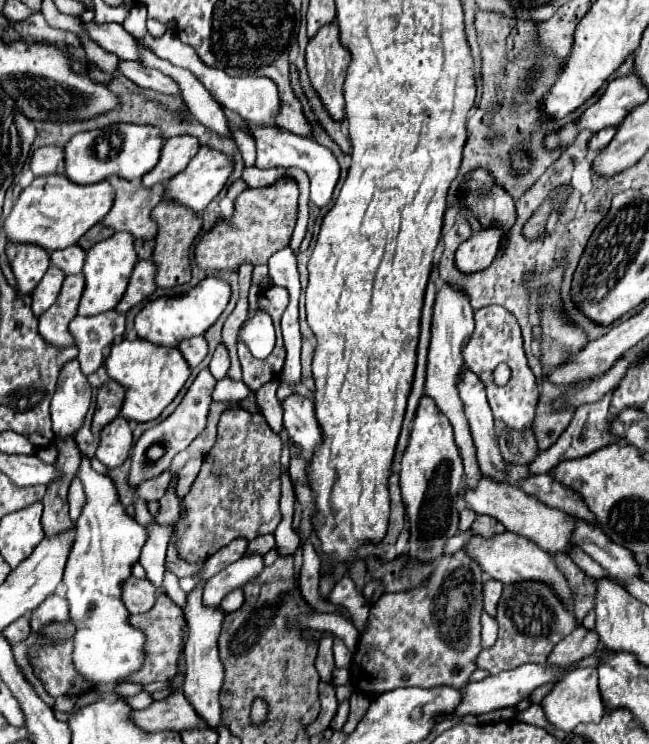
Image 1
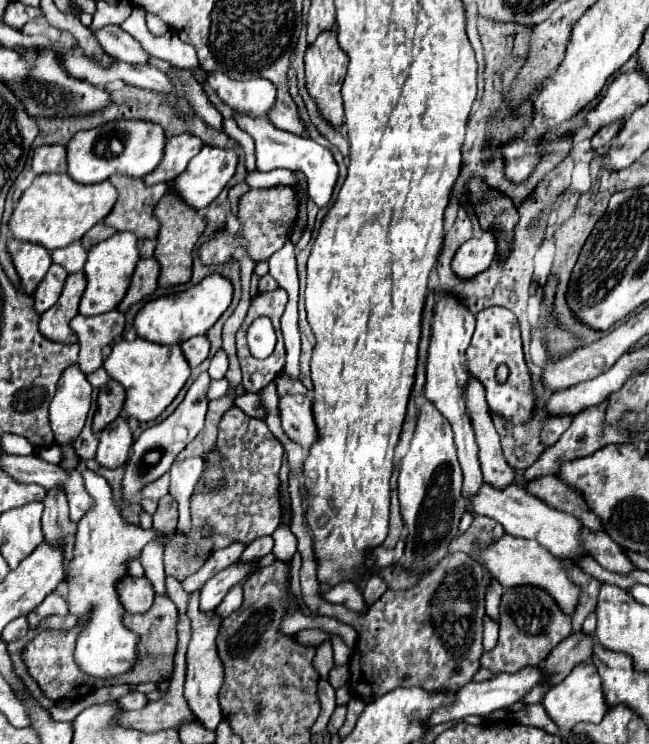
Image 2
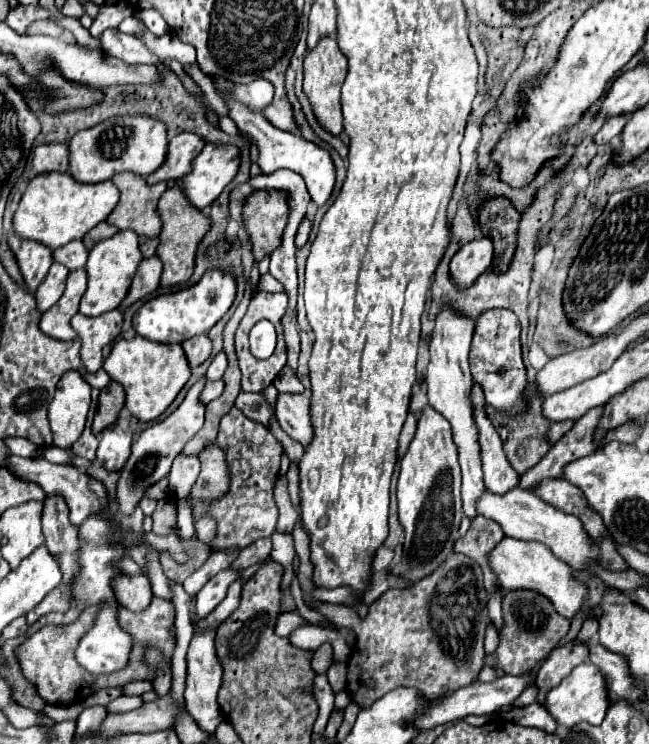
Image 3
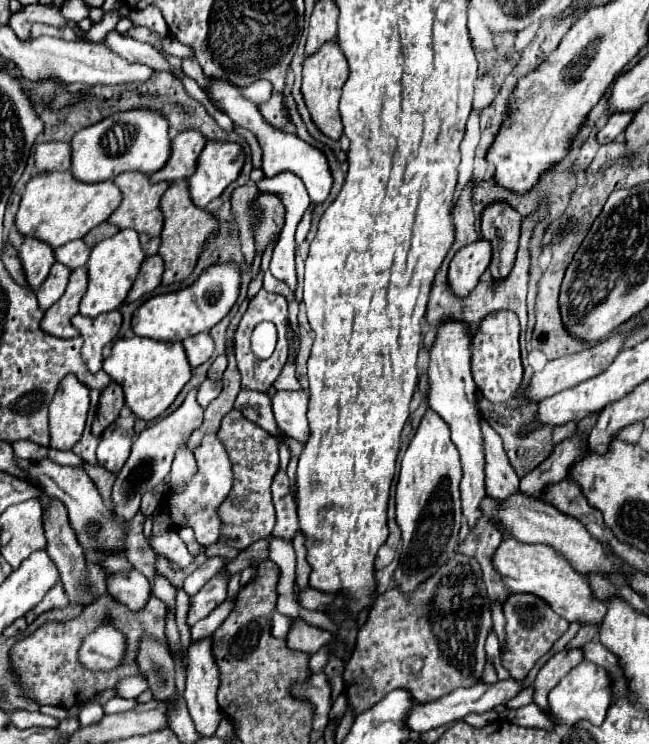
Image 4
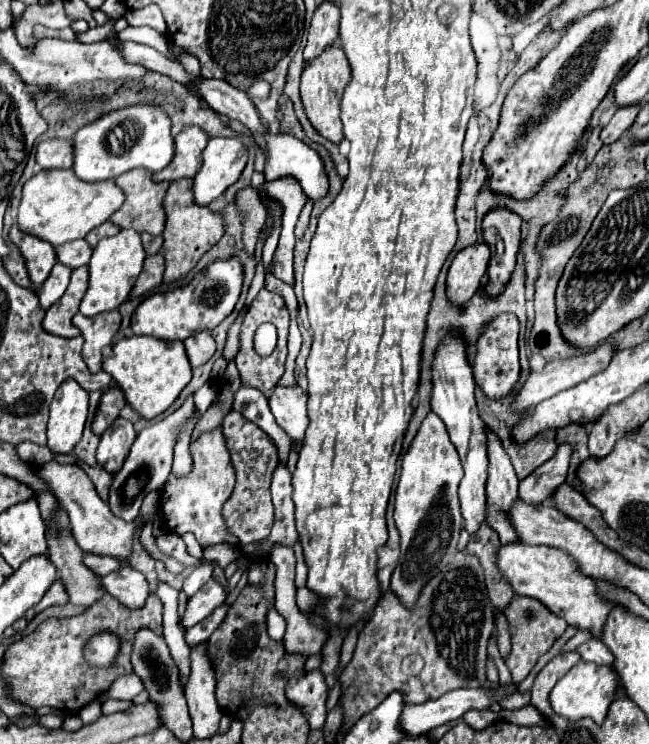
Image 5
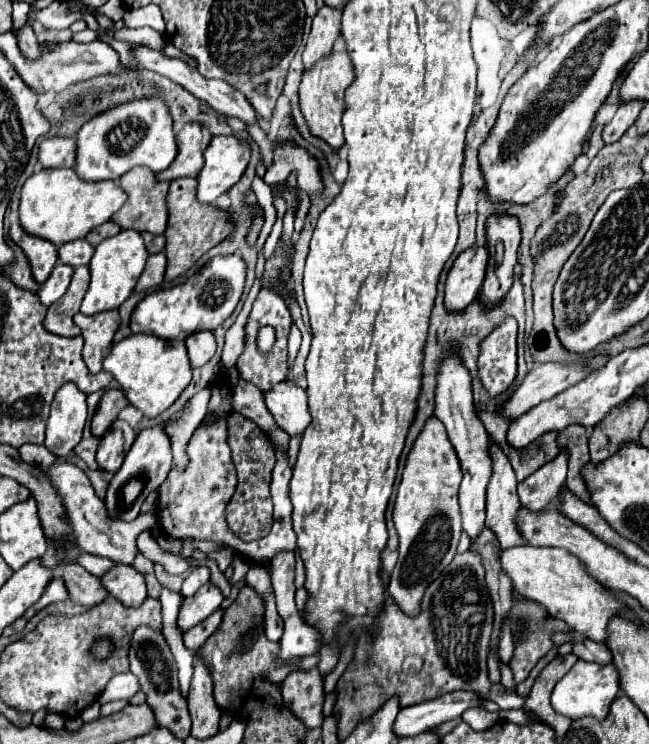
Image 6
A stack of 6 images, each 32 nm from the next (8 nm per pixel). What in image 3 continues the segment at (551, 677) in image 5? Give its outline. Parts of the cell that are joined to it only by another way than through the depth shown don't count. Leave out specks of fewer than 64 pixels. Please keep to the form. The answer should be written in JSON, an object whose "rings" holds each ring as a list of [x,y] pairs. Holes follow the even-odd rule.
{"rings":[[[570,640],[564,646],[558,646],[550,652],[550,656],[542,662],[540,670],[538,670],[538,680],[536,686],[540,688],[538,694],[538,702],[544,704],[546,692],[554,686],[560,684],[560,680],[564,676],[570,674],[570,670],[578,664],[582,664],[584,660],[588,660],[588,642],[576,642]]]}

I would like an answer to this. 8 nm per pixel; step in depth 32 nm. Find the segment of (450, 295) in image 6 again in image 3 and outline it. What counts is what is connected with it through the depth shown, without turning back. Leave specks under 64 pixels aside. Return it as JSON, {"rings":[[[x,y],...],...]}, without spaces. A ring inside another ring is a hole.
{"rings":[[[482,236],[464,244],[450,262],[452,278],[458,286],[470,286],[482,272],[486,272],[492,264],[494,244],[492,238]]]}

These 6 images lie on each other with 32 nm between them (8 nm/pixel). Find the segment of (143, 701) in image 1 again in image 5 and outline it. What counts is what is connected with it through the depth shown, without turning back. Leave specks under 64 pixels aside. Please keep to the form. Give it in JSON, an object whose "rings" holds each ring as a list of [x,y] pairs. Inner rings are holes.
{"rings":[[[106,700],[106,702],[102,704],[102,712],[104,712],[104,714],[124,712],[124,710],[128,710],[130,706],[134,706],[130,700]]]}

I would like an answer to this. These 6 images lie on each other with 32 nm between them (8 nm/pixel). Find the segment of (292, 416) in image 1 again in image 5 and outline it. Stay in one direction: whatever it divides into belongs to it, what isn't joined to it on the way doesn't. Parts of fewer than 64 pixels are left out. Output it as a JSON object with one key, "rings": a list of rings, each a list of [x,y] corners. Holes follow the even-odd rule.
{"rings":[[[276,386],[268,400],[270,400],[270,408],[278,426],[292,440],[302,442],[308,428],[308,414],[306,414],[308,394],[302,388]]]}

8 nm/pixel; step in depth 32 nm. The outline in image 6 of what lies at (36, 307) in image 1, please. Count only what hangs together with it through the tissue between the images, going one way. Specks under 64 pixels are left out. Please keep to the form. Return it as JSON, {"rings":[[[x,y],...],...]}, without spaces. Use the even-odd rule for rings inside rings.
{"rings":[[[58,262],[52,270],[52,274],[48,276],[48,280],[40,286],[38,290],[38,296],[40,296],[40,302],[44,306],[50,306],[54,304],[58,298],[64,296],[68,284],[70,284],[70,276],[72,276],[74,268],[72,266],[64,266],[62,262]]]}

